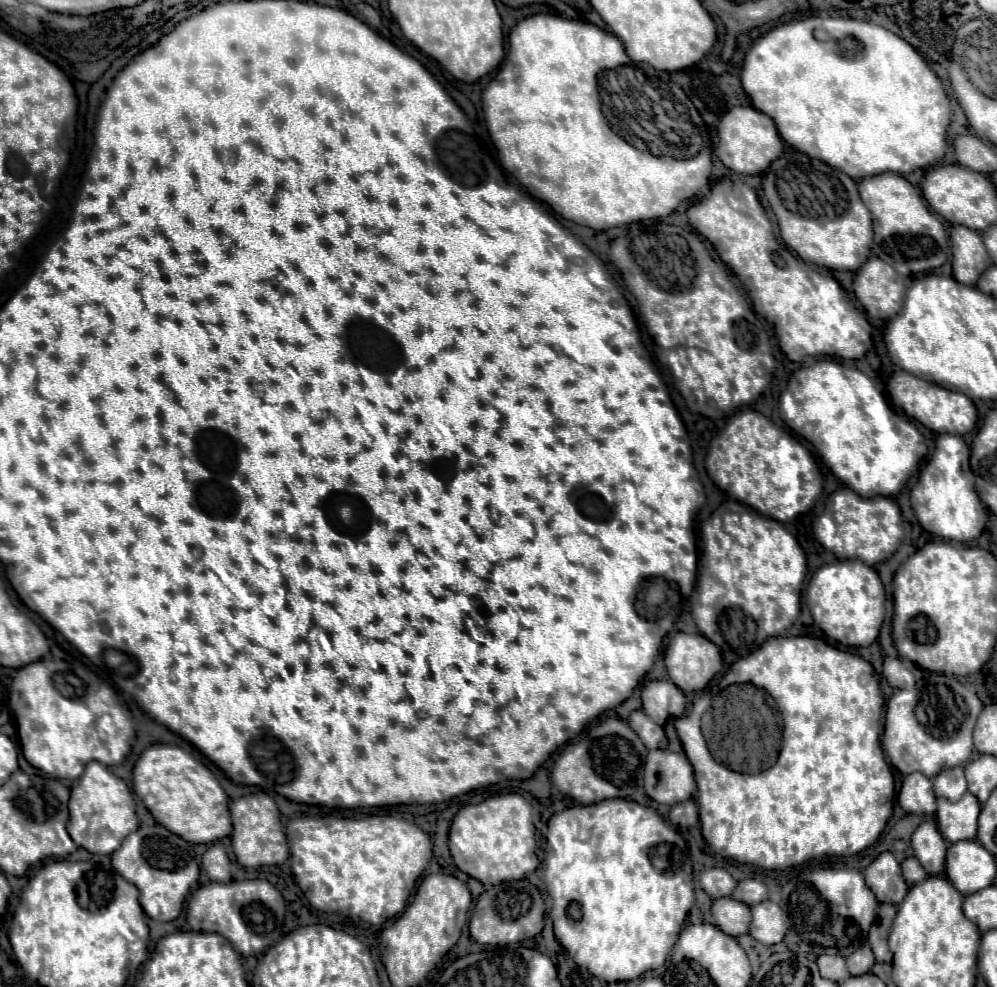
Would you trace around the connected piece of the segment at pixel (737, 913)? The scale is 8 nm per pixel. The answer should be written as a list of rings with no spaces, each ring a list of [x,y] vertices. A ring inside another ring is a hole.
[[[717,898],[713,902],[711,914],[715,926],[719,926],[725,934],[741,936],[749,930],[751,910],[745,902],[739,902],[735,898]]]

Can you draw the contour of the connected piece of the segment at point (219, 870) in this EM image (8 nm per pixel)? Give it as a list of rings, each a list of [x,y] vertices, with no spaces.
[[[215,842],[201,858],[207,876],[213,882],[229,882],[231,880],[231,862],[227,850],[221,842]]]

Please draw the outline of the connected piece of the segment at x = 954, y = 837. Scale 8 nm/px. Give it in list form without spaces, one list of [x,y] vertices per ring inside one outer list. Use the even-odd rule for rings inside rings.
[[[965,792],[963,798],[957,802],[951,802],[947,798],[937,798],[939,830],[949,842],[975,838],[979,812],[981,804],[971,792]]]

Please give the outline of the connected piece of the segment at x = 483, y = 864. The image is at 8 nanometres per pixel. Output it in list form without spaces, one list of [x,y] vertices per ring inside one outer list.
[[[509,792],[491,796],[481,804],[461,808],[449,830],[449,850],[457,868],[483,884],[525,878],[539,866],[535,856],[535,826],[531,822],[531,804],[521,794]]]

